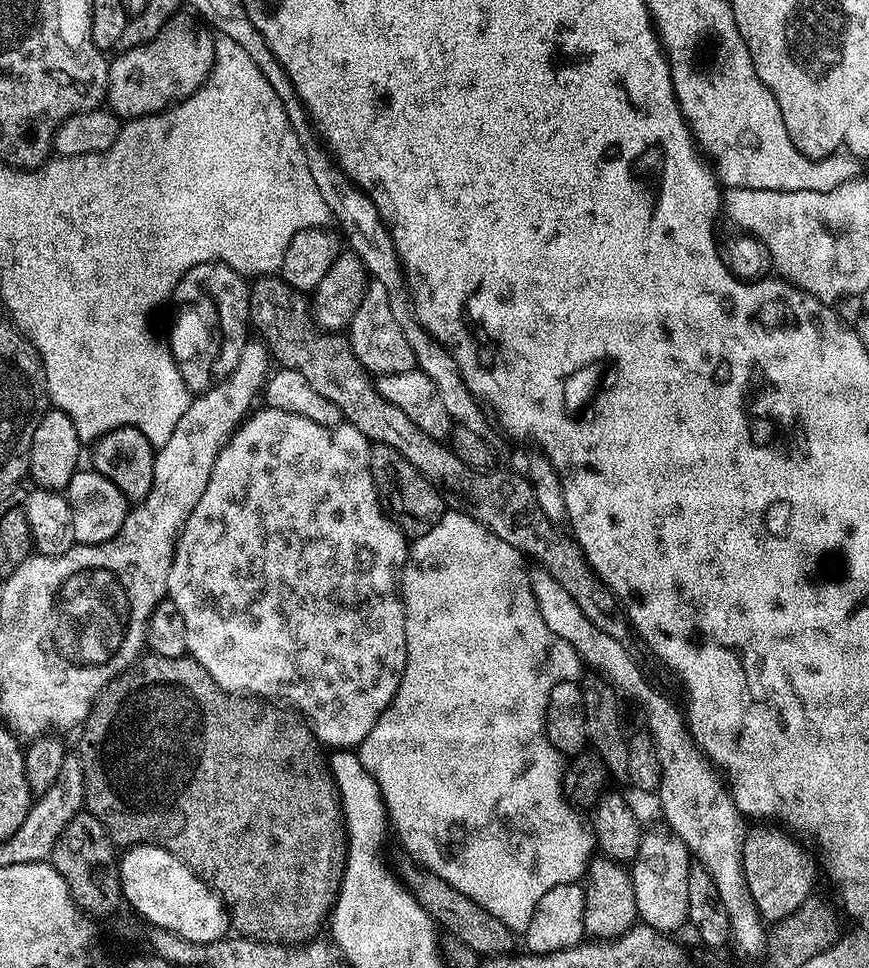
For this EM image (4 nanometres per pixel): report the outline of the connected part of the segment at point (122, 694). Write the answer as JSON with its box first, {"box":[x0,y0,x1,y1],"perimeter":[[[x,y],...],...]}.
{"box":[78,654,348,946],"perimeter":[[[144,654],[137,659],[135,664],[132,664],[120,675],[111,680],[104,689],[101,690],[100,695],[97,696],[96,701],[92,703],[91,710],[88,711],[88,716],[85,718],[80,732],[80,749],[78,755],[82,762],[82,770],[84,771],[84,808],[91,813],[94,818],[98,820],[105,827],[109,838],[114,845],[121,846],[135,846],[137,844],[157,844],[159,848],[166,849],[170,854],[174,854],[174,858],[178,858],[184,865],[188,867],[195,876],[200,876],[206,883],[212,887],[216,892],[220,893],[220,897],[224,899],[224,907],[230,913],[230,924],[233,929],[241,936],[248,936],[252,940],[264,940],[268,944],[281,944],[289,946],[289,944],[304,944],[307,945],[309,941],[317,935],[316,932],[320,927],[325,927],[326,921],[329,919],[332,906],[336,903],[336,896],[340,893],[340,883],[344,877],[344,867],[348,861],[348,834],[345,832],[312,832],[312,802],[306,800],[278,800],[276,796],[272,796],[272,792],[266,792],[266,796],[262,798],[262,764],[260,762],[252,762],[250,760],[250,752],[244,752],[244,756],[248,758],[244,762],[244,766],[238,762],[238,740],[234,740],[234,722],[230,722],[230,706],[222,706],[222,686],[218,686],[218,682],[214,682],[214,678],[210,678],[210,674],[197,660],[193,660],[191,656],[185,654],[178,658],[162,658],[161,656],[153,656],[151,654]]]}

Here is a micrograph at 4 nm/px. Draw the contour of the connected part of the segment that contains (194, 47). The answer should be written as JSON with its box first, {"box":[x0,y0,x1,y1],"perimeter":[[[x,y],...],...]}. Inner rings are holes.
{"box":[106,15,214,121],"perimeter":[[[184,15],[172,16],[170,22],[166,22],[163,30],[150,42],[123,49],[119,53],[120,57],[109,63],[106,104],[117,117],[129,121],[135,120],[138,116],[152,116],[156,112],[163,112],[165,108],[171,108],[173,104],[179,104],[203,86],[204,79],[210,74],[214,62],[214,36],[195,15]]]}

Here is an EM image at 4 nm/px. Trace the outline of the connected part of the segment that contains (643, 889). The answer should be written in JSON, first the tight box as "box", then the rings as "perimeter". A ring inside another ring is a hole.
{"box":[630,830,694,934],"perimeter":[[[670,830],[664,832],[643,833],[640,850],[636,859],[631,861],[630,875],[634,886],[634,898],[636,899],[636,914],[643,923],[656,928],[665,934],[676,934],[680,927],[689,923],[687,902],[687,878],[694,865],[693,857],[689,848],[684,844],[682,838],[676,836]]]}

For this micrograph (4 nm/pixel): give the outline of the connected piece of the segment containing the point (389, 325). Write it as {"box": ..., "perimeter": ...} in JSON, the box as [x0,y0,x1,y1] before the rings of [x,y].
{"box":[346,280,416,377],"perimeter":[[[372,280],[365,287],[362,302],[358,302],[358,310],[354,310],[354,318],[349,322],[346,335],[358,362],[370,374],[377,377],[386,374],[402,374],[416,368],[414,350],[410,350],[410,342],[406,342],[406,334],[402,334],[402,326],[398,326],[394,314],[390,310],[390,297],[386,294],[386,286],[382,282]]]}

